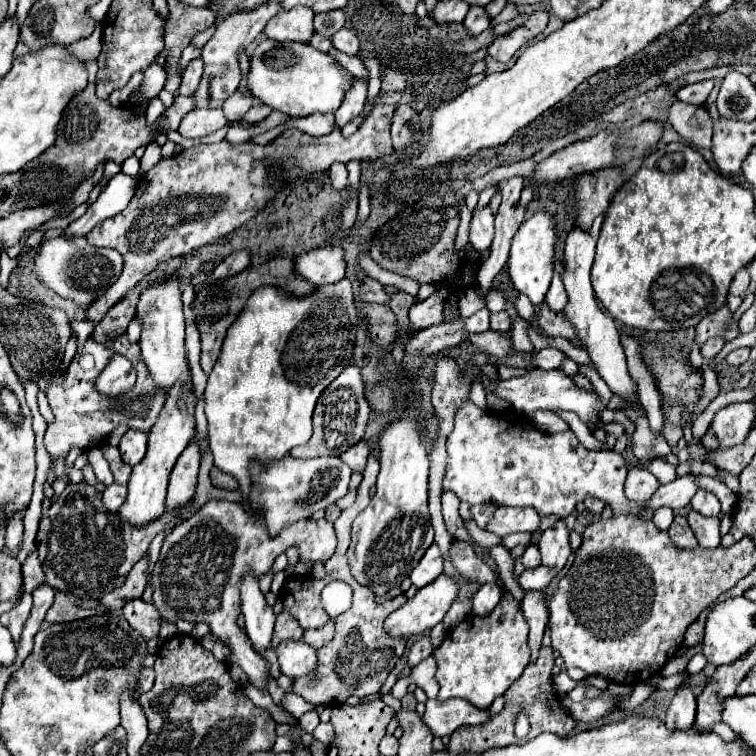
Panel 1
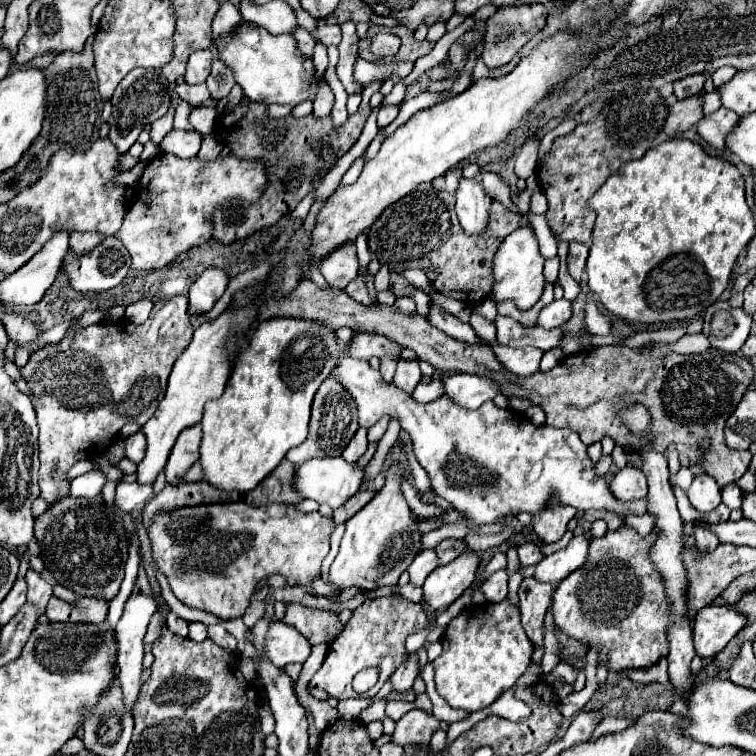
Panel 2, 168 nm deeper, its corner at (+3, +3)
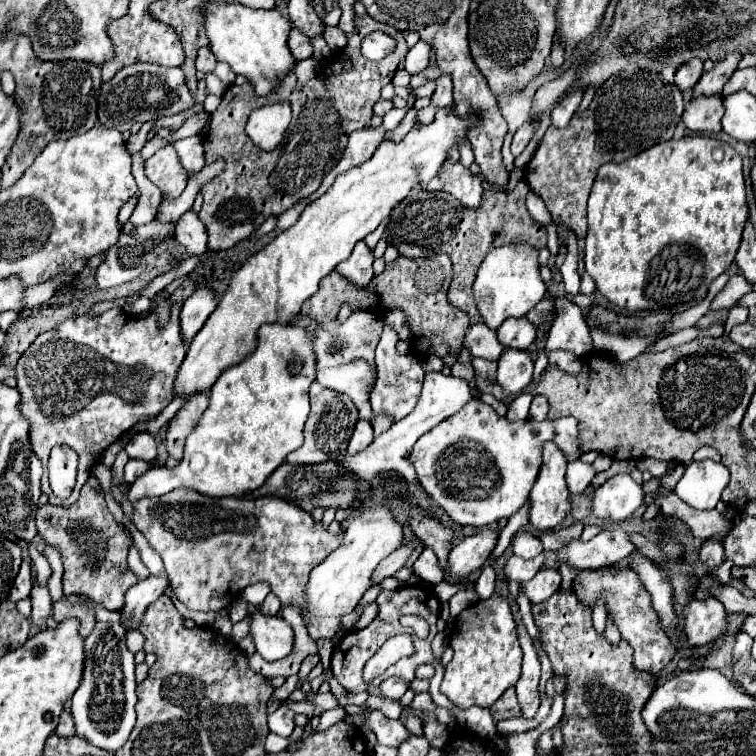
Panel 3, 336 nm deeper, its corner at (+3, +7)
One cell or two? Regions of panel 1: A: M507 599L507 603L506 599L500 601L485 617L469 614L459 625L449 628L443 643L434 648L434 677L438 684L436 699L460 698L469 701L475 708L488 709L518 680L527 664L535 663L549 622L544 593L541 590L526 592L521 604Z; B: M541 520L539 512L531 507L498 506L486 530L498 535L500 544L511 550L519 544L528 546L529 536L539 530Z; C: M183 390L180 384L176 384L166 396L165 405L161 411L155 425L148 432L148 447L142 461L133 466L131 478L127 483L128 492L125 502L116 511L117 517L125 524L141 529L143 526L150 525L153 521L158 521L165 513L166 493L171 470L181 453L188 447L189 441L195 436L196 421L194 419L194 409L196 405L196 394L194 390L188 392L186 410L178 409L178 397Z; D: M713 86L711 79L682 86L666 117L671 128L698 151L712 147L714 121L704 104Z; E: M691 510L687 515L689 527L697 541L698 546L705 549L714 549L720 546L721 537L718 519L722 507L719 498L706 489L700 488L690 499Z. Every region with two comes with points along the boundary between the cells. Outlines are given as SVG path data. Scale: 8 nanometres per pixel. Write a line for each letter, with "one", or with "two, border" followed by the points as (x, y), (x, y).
A: two, border (520, 604), (528, 629), (527, 645), (530, 663)
B: two, border (529, 535), (523, 531), (515, 531), (509, 532), (500, 538)
C: one
D: two, border (677, 100), (691, 104), (704, 106)
E: two, border (691, 508), (705, 516), (717, 518)

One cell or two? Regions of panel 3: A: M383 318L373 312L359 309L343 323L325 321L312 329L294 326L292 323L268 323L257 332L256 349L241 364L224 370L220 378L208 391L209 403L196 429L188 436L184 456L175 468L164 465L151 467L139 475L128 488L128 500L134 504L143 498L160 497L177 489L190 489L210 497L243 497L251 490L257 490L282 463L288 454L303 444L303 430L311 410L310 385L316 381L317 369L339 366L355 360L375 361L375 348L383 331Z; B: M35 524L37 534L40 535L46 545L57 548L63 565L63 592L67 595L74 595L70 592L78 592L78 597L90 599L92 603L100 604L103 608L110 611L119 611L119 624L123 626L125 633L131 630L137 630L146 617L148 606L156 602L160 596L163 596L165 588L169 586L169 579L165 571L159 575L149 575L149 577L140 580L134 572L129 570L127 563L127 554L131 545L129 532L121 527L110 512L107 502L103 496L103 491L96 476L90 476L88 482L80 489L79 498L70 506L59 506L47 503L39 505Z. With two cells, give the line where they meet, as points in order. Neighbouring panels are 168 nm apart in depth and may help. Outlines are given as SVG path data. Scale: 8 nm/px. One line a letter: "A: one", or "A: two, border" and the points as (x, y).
A: two, border (313, 329), (315, 362), (318, 368)
B: two, border (138, 578), (125, 592), (124, 603), (119, 611)

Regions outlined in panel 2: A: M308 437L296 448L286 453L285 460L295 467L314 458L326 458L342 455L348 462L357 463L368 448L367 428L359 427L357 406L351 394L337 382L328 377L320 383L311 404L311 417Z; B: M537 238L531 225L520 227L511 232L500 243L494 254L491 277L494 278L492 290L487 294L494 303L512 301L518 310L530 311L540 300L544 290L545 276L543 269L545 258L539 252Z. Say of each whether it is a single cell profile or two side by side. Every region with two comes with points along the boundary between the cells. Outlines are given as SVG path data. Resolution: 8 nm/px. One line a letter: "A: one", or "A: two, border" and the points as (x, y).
A: two, border (358, 426), (349, 440), (341, 454)
B: one

